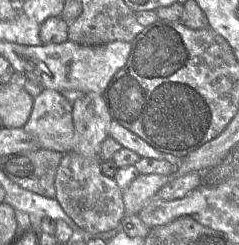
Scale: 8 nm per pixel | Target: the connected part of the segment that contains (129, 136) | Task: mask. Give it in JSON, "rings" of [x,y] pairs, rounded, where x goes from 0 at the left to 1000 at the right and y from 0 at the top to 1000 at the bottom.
{"rings":[[[477,490],[464,494],[456,514],[456,555],[473,559],[498,588],[510,592],[510,600],[569,620],[586,641],[695,653],[732,682],[753,669],[766,645],[678,624],[644,608],[582,555]]]}

